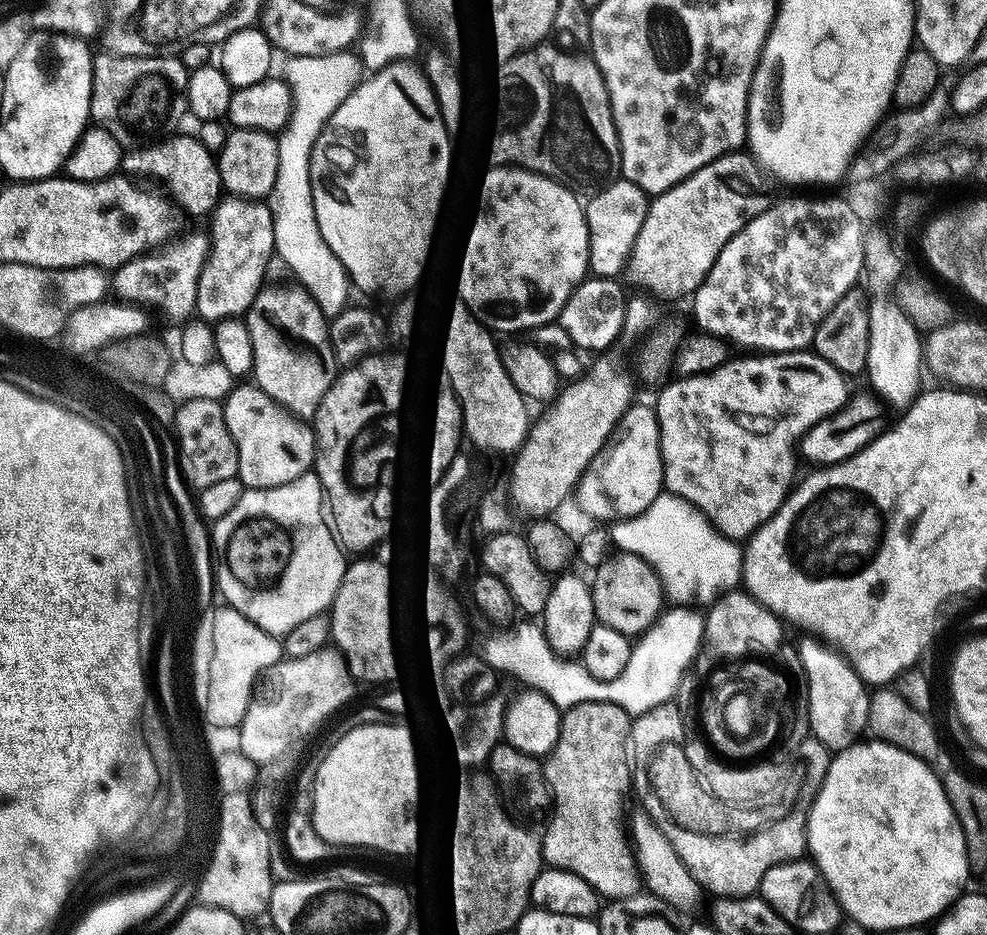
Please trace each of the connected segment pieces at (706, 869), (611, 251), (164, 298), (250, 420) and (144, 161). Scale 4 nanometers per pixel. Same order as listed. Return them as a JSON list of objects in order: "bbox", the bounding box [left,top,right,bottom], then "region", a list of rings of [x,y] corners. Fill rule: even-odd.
[{"bbox":[671,742,830,898],"region":[[[812,742],[804,756],[808,759],[804,768],[805,788],[796,800],[796,807],[774,823],[747,836],[707,836],[679,826],[671,829],[672,845],[674,850],[678,850],[678,858],[682,858],[686,870],[690,870],[705,893],[713,892],[712,896],[716,898],[759,893],[762,878],[766,878],[766,870],[774,870],[774,866],[801,859],[805,855],[808,846],[808,810],[828,773],[830,752],[819,743]]]},{"bbox":[585,178,650,279],"region":[[[621,178],[609,184],[599,196],[603,207],[598,206],[594,200],[587,201],[585,205],[588,228],[592,231],[589,269],[595,277],[615,279],[621,275],[624,264],[629,263],[635,249],[637,234],[641,232],[642,222],[648,213],[650,198],[641,190],[640,185],[630,178]]]},{"bbox":[110,231,210,322],"region":[[[207,231],[188,232],[177,240],[172,239],[165,239],[159,246],[120,265],[111,273],[110,288],[120,295],[117,297],[121,301],[157,308],[170,319],[182,322],[196,311],[196,282],[208,257],[210,236]]]},{"bbox":[222,386,312,489],"region":[[[252,386],[236,388],[222,400],[226,430],[230,430],[230,438],[234,438],[238,454],[235,475],[240,476],[245,489],[273,488],[299,481],[303,477],[300,464],[304,464],[304,456],[308,456],[304,436],[308,436],[312,428],[299,419],[291,421],[266,411],[263,399],[255,392],[256,388]]]},{"bbox":[126,134,222,217],"region":[[[173,134],[169,140],[156,144],[153,148],[141,147],[132,157],[127,157],[126,168],[140,176],[153,176],[168,187],[170,195],[176,199],[175,207],[189,212],[192,216],[207,217],[222,196],[220,175],[216,169],[213,153],[195,135]]]}]

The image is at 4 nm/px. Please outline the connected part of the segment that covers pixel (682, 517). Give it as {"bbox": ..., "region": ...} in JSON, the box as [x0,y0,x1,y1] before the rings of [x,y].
{"bbox":[610,490,746,606],"region":[[[667,490],[661,491],[658,498],[654,498],[654,502],[650,502],[650,506],[646,506],[646,510],[642,510],[637,516],[629,516],[627,518],[620,518],[615,521],[617,524],[610,528],[610,540],[613,545],[620,547],[619,551],[624,554],[631,554],[633,556],[641,556],[644,560],[651,561],[655,564],[663,579],[670,585],[670,592],[676,595],[675,603],[680,606],[696,605],[703,606],[711,605],[713,602],[720,599],[724,595],[726,590],[732,590],[737,587],[736,584],[741,583],[742,573],[745,571],[746,565],[744,563],[744,554],[741,545],[737,541],[732,540],[730,537],[726,537],[723,533],[716,529],[715,525],[711,523],[698,508],[691,504],[691,502],[684,500],[682,497],[675,496],[674,493]]]}

